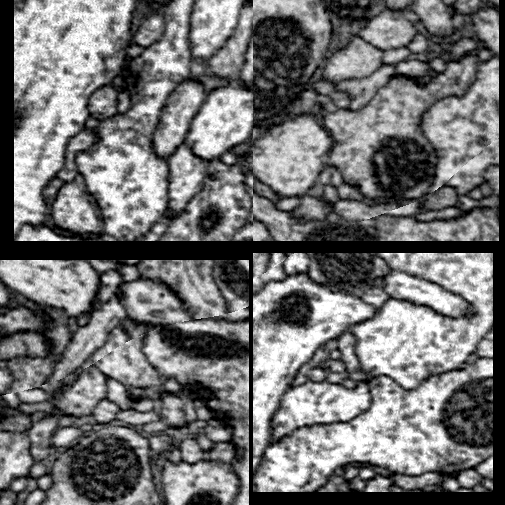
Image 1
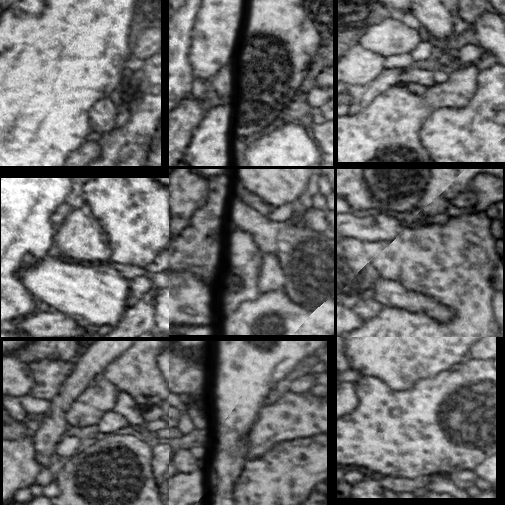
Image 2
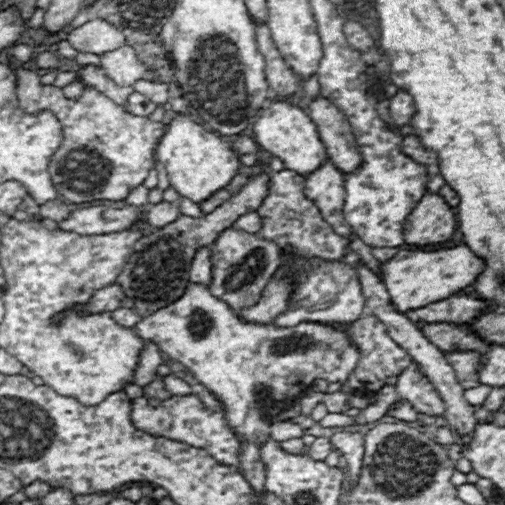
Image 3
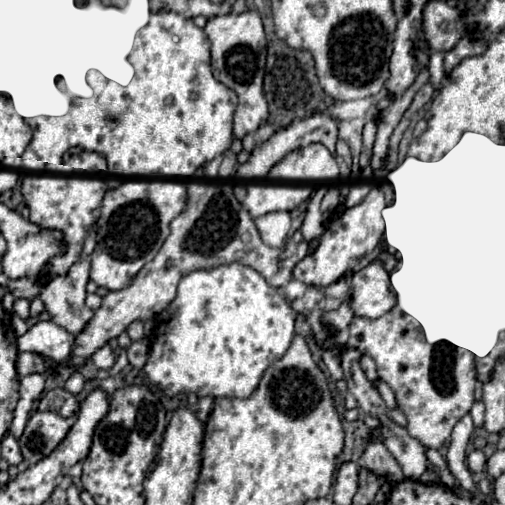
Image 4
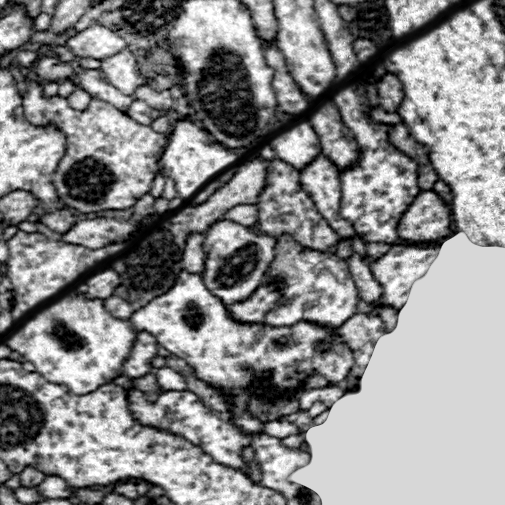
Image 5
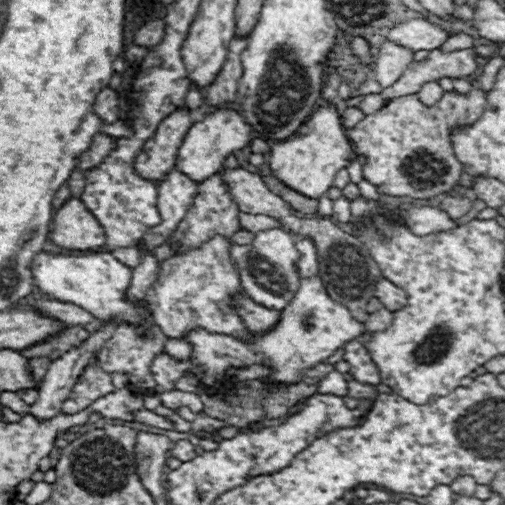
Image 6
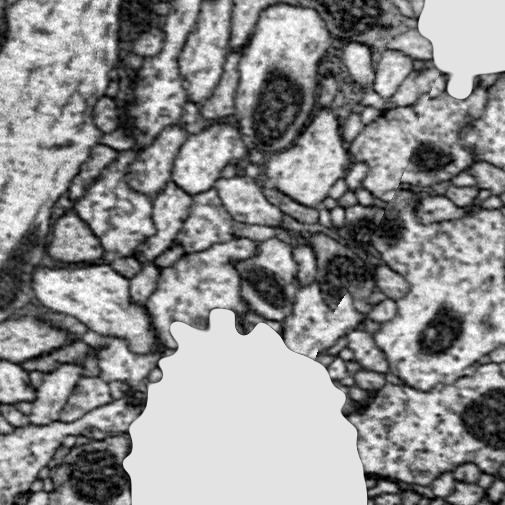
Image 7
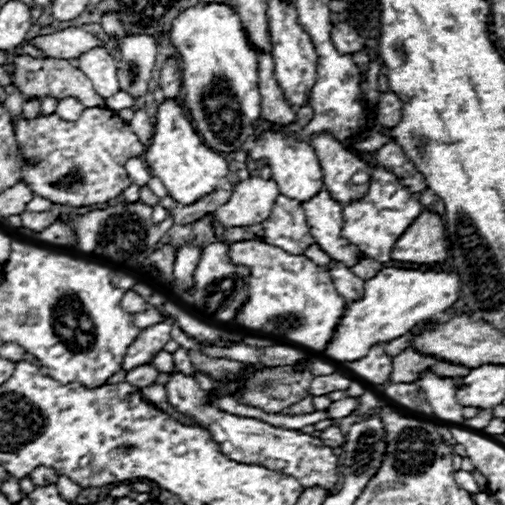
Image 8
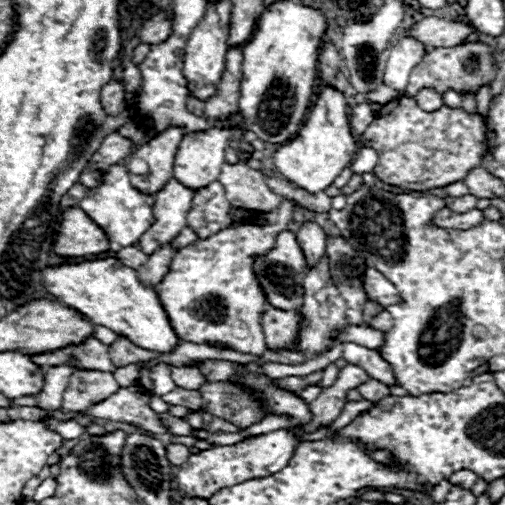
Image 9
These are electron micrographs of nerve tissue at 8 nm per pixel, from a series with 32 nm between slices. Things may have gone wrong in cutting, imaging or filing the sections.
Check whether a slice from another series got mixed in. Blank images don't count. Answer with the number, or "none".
4

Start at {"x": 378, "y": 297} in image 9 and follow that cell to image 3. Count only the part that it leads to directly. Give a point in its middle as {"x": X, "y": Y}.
{"x": 107, "y": 299}

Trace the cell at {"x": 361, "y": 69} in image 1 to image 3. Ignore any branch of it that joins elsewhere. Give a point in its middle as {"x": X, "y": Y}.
{"x": 120, "y": 65}

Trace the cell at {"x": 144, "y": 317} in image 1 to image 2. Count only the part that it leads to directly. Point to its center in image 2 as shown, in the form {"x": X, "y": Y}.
{"x": 181, "y": 298}

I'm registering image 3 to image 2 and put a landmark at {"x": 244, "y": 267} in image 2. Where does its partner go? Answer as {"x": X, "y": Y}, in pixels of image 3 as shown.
{"x": 228, "y": 264}

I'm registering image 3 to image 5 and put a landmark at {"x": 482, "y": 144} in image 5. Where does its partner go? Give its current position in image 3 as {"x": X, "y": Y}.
{"x": 486, "y": 151}

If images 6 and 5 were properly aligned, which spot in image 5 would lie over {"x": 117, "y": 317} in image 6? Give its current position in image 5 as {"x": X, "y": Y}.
{"x": 384, "y": 312}

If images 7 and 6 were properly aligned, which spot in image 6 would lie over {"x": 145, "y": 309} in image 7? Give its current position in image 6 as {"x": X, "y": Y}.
{"x": 149, "y": 299}

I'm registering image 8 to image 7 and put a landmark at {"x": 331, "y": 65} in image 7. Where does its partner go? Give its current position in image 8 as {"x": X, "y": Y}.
{"x": 165, "y": 63}

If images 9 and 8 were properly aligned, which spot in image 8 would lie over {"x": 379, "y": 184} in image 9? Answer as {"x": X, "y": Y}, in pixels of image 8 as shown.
{"x": 120, "y": 195}

